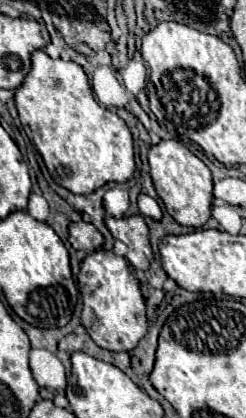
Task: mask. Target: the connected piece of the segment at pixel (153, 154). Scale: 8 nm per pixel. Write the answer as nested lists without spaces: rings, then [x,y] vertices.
[[[172,139],[152,145],[148,151],[148,163],[156,193],[166,205],[166,211],[180,225],[202,229],[202,225],[210,219],[212,199],[214,199],[210,169],[196,155],[192,155],[180,141],[172,141]]]

